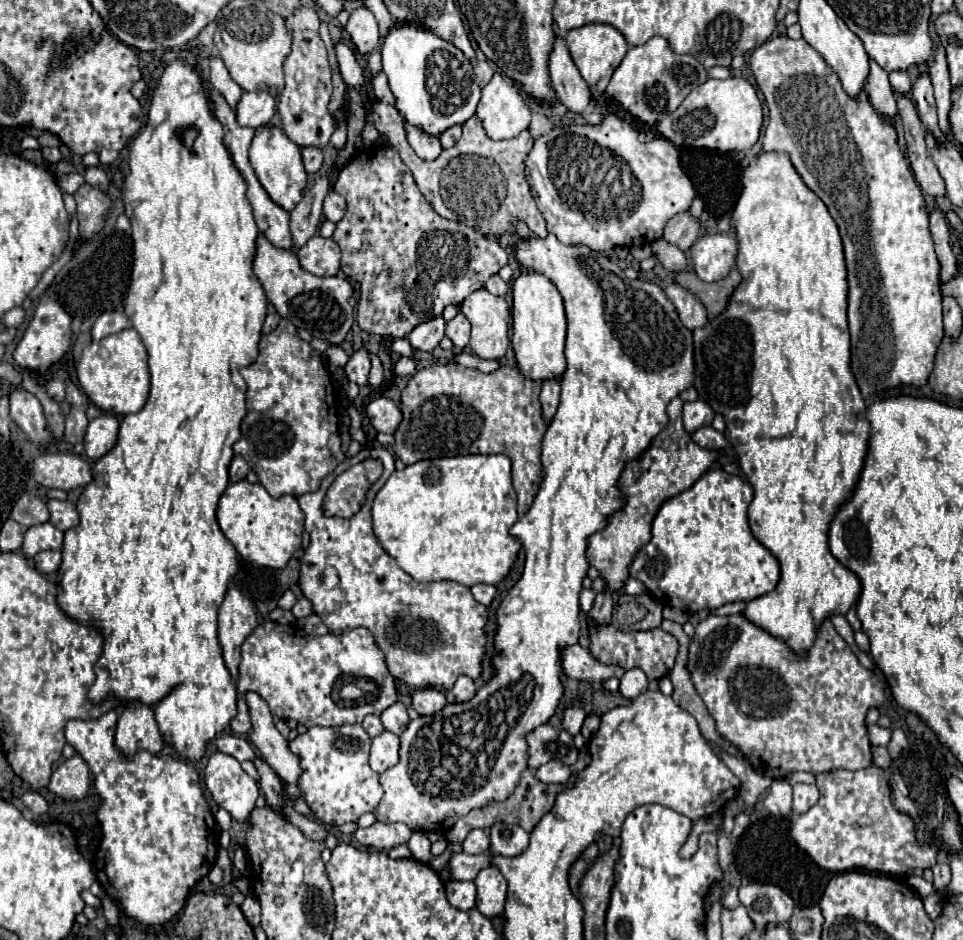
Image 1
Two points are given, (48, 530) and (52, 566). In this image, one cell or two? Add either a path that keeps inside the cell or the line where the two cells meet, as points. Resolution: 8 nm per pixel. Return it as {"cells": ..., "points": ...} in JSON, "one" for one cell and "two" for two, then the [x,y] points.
{"cells":"two","points":[[31,559],[36,554],[38,554],[38,552],[41,551],[61,551]]}

